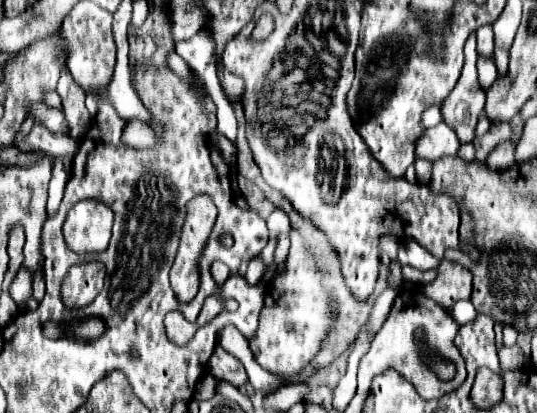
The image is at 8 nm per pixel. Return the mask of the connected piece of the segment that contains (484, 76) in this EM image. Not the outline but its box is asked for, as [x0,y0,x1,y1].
[478,55,498,89]

